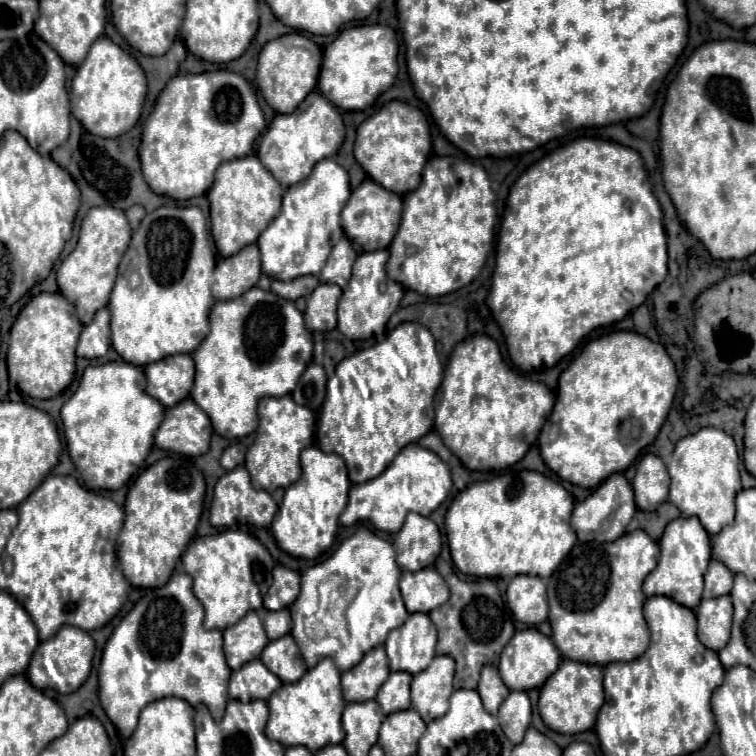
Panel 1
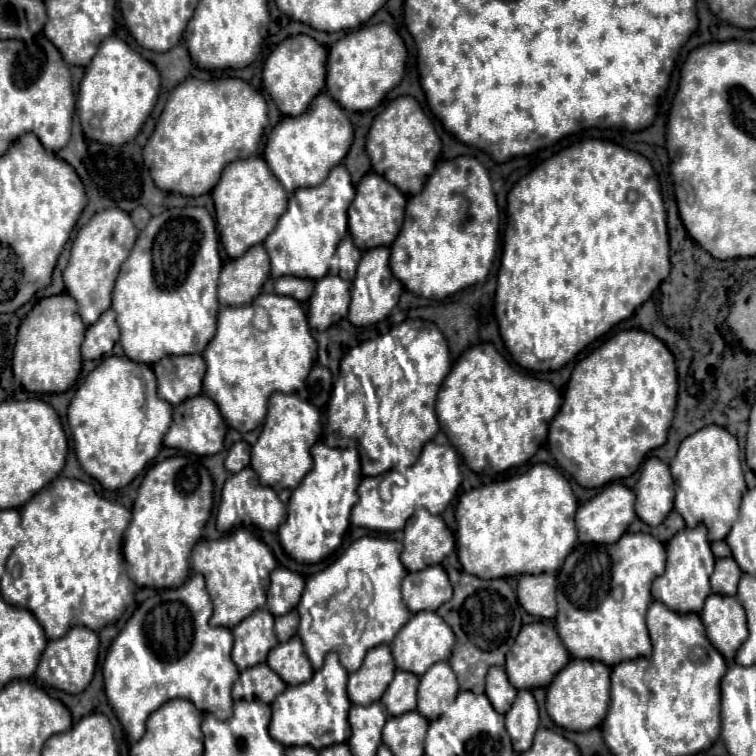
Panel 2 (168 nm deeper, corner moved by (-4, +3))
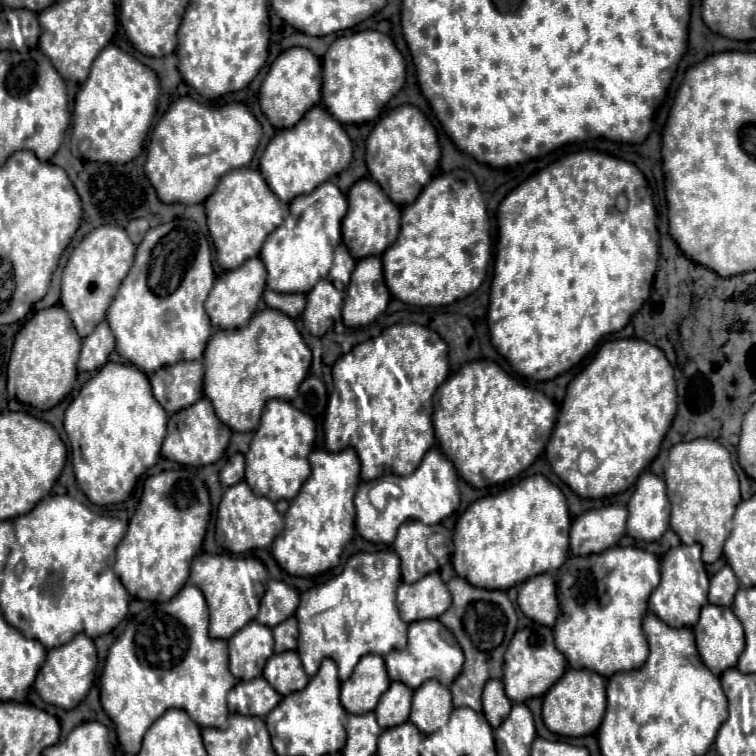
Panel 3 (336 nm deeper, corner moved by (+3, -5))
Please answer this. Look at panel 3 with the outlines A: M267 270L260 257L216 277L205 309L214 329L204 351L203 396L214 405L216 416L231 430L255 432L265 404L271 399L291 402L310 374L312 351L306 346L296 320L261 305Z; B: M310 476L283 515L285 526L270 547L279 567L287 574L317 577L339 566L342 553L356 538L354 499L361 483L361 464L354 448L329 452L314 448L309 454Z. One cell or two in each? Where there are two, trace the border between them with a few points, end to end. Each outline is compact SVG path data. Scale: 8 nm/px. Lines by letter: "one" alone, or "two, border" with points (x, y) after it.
A: two, border (260, 307), (246, 325), (234, 328), (216, 328), (214, 330)
B: one

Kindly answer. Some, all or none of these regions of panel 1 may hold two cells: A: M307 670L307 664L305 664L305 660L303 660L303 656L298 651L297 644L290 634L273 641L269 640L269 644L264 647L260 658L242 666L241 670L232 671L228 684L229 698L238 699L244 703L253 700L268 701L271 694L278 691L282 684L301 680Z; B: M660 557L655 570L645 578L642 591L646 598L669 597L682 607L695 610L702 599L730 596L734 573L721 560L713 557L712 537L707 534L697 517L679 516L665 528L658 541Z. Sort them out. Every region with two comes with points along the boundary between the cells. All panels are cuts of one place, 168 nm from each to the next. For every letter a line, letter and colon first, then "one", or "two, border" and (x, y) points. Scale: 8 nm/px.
A: two, border (260, 658), (271, 671), (282, 683)
B: two, border (712, 556), (703, 576), (702, 598)

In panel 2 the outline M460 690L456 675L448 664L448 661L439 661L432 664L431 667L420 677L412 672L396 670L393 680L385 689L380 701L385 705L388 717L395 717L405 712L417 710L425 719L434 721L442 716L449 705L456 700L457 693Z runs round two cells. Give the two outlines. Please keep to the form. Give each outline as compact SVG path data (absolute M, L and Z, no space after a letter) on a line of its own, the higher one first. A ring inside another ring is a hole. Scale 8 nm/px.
M439 661L420 676L417 687L417 712L434 721L456 700L460 690L456 675L448 661Z
M396 670L393 680L380 699L381 703L385 705L388 717L395 717L416 710L419 682L420 677L416 674Z

